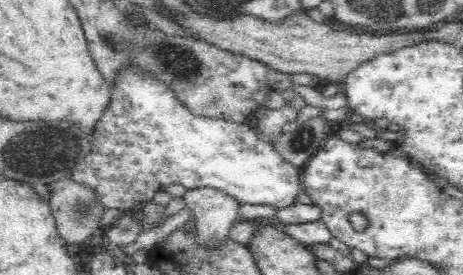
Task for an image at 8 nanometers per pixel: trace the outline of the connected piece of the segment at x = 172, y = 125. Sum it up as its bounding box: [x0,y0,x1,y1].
[68,68,302,213]

